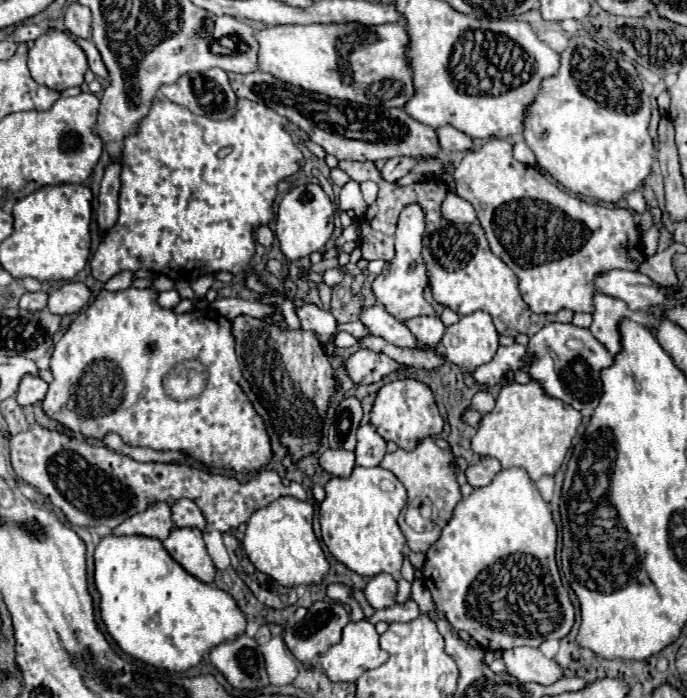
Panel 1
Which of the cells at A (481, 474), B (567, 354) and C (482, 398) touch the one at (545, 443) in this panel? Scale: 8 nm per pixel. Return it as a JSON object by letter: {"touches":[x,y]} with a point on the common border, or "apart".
{"A":{"touches":[495,458]},"B":{"touches":[558,398]},"C":{"touches":[492,410]}}

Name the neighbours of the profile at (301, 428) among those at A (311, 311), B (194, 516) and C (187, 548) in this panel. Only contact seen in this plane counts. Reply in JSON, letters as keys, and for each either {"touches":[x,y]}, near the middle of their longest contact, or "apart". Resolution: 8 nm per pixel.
{"A":{"touches":[312,333]},"B":"apart","C":"apart"}

